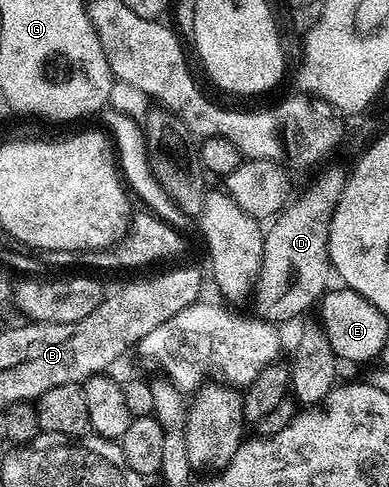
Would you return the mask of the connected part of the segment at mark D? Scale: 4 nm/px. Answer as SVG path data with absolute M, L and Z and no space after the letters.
M330 167L327 171L320 172L311 181L310 188L299 199L297 196L265 228L262 264L252 288L253 314L257 318L264 319L267 323L283 325L289 319L304 314L326 294L331 286L330 279L332 280L330 250L326 247L330 240L330 222L344 193L347 178L347 168Z

